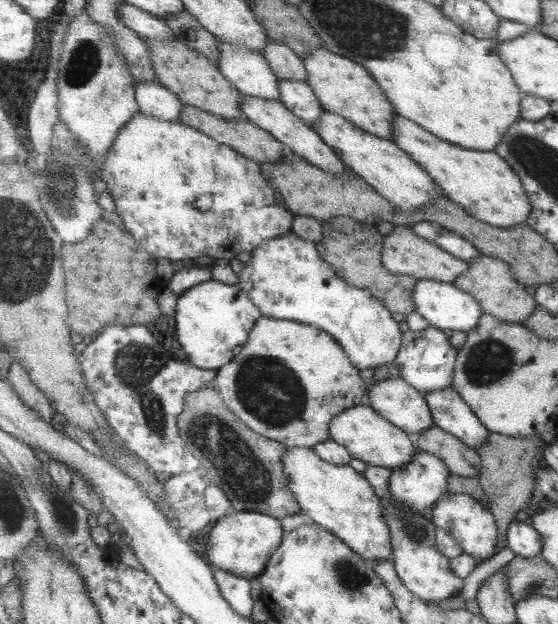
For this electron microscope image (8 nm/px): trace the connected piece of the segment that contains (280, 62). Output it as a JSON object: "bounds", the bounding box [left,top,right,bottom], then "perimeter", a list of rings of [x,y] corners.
{"bounds":[264,39,308,81],"perimeter":[[[269,39],[264,49],[264,56],[280,80],[306,81],[308,78],[304,58],[288,45]]]}

